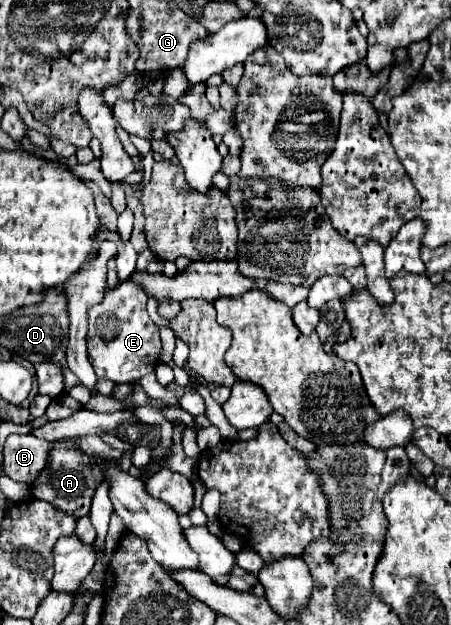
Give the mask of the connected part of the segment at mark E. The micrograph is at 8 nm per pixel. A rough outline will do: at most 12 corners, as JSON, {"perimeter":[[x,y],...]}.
{"perimeter":[[124,282],[88,310],[98,378],[134,384],[162,342],[140,288]]}

